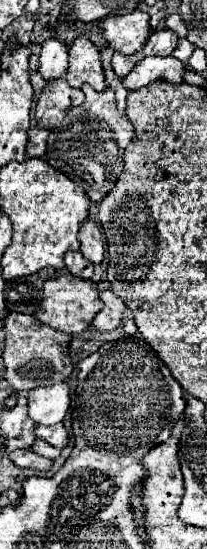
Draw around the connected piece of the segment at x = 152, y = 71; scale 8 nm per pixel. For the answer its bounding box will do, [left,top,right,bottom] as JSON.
[122,56,186,90]

